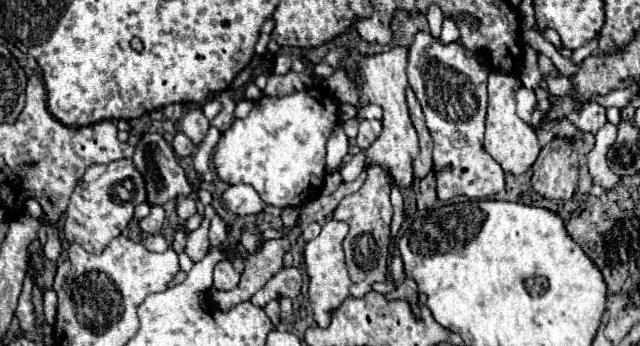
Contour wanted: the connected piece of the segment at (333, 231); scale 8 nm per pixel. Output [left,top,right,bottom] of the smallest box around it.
[303,219,351,327]

